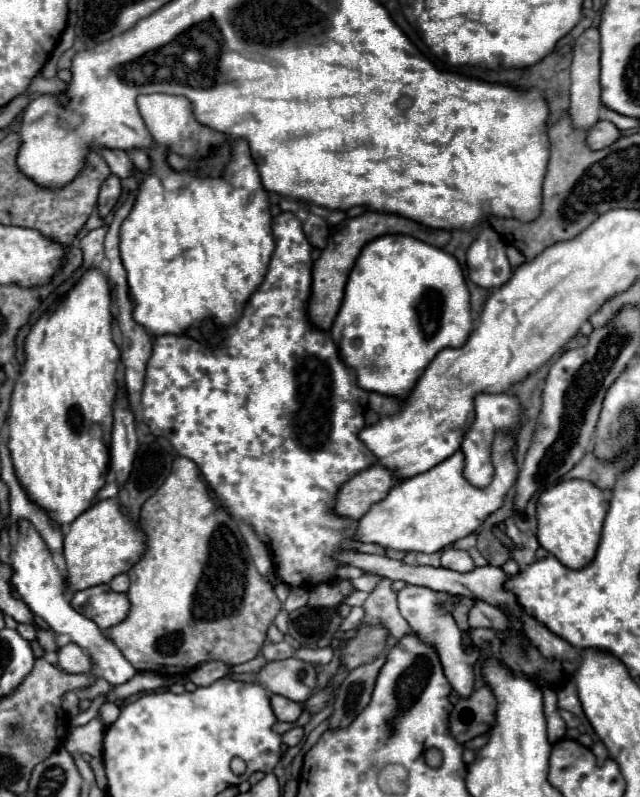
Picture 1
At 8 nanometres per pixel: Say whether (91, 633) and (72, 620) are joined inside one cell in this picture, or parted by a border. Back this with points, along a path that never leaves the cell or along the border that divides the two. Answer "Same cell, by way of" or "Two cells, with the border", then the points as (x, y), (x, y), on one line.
Same cell, by way of (83, 625)

